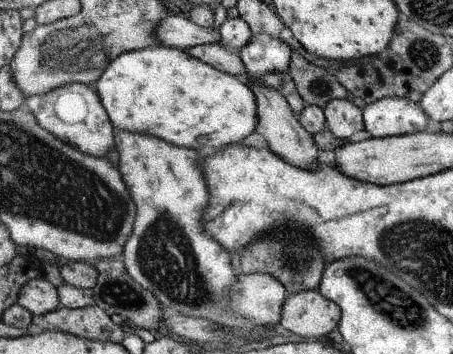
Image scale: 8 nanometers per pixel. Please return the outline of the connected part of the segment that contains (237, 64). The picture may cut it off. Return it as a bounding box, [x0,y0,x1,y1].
[187,44,246,78]

